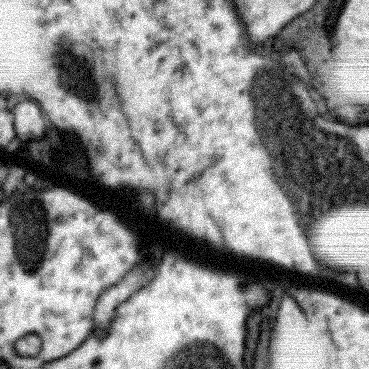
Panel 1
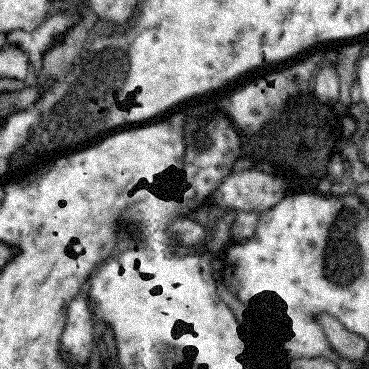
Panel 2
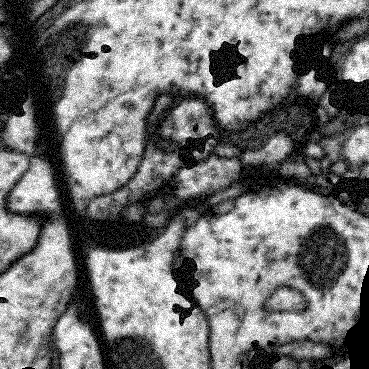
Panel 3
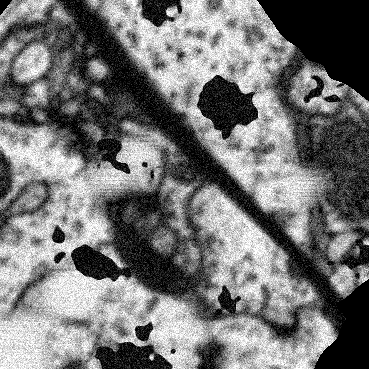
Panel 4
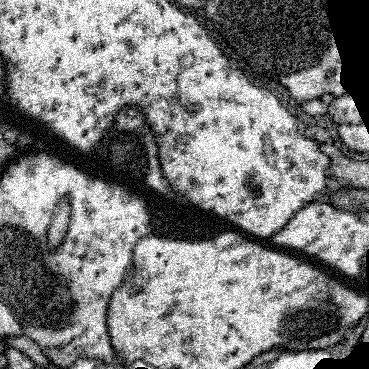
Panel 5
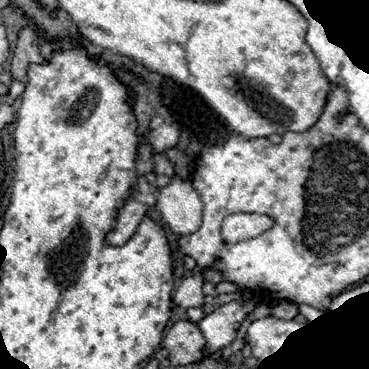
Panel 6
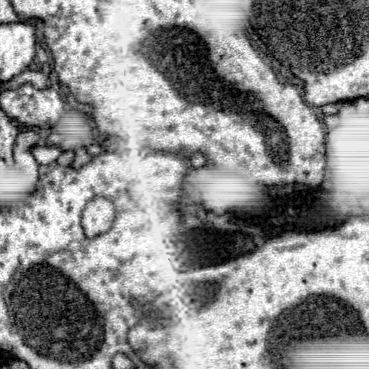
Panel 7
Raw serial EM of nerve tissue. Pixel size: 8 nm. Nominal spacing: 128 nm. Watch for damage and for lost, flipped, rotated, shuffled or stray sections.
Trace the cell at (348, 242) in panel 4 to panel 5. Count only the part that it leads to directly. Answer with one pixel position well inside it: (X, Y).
(314, 108)

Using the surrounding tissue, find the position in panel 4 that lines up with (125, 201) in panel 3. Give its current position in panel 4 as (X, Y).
(167, 234)

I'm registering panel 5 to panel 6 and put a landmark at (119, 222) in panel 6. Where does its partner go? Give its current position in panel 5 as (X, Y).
(130, 137)

